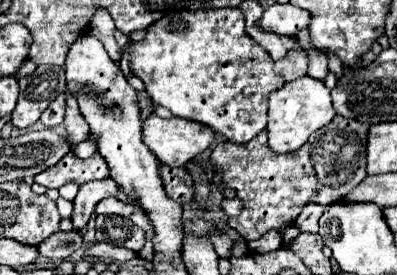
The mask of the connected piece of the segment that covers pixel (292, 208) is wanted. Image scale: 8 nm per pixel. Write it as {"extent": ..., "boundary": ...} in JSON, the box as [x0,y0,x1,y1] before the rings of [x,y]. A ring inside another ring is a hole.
{"extent":[209,116,369,242],"boundary":[[[335,116],[321,132],[309,136],[305,148],[289,154],[277,154],[267,146],[267,130],[245,144],[231,140],[219,142],[209,156],[213,172],[221,172],[223,188],[235,190],[243,202],[239,216],[227,224],[247,242],[259,240],[269,230],[283,230],[289,220],[295,220],[309,202],[333,204],[351,192],[365,176],[365,146],[369,126],[357,120]]]}

